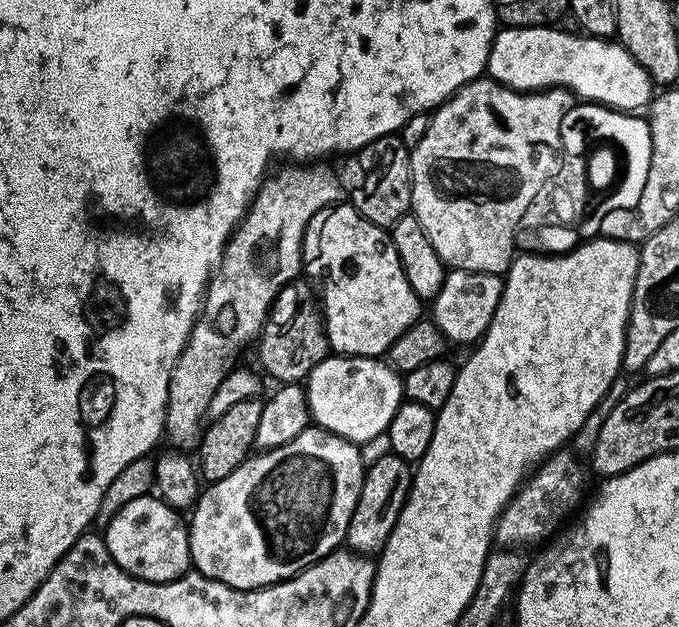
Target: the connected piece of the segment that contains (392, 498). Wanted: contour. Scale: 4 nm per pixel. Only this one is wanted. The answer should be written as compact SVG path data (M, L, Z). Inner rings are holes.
M391 454L380 456L373 464L371 461L367 465L360 497L348 523L346 544L351 551L372 558L384 549L385 542L390 538L398 522L398 514L402 514L402 506L408 501L408 491L412 488L413 475L414 468L409 461Z

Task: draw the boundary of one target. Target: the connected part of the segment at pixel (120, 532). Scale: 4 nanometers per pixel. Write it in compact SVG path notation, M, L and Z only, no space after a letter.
M149 494L126 502L103 533L104 545L110 550L114 562L122 570L140 580L165 584L177 580L189 571L192 555L188 545L188 529L185 517L172 508L159 495Z

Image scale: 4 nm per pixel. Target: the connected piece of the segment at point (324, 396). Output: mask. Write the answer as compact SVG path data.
M329 354L308 375L306 381L308 394L308 415L311 423L317 428L324 428L327 432L338 434L346 438L351 444L364 446L367 440L376 440L387 433L390 418L398 410L398 406L405 399L404 382L401 373L395 372L391 364L374 356L341 356Z

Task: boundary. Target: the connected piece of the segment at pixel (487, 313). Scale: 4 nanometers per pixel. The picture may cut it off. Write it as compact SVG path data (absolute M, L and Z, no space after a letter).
M449 271L442 282L442 290L438 290L438 294L430 301L430 318L453 345L475 345L490 326L494 310L498 310L504 282L505 277L494 272Z

